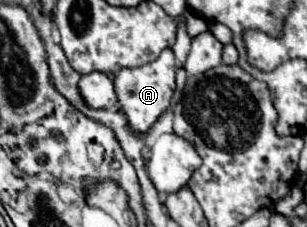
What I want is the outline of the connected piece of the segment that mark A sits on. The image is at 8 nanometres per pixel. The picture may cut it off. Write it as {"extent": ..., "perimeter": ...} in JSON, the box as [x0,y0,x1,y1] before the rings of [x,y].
{"extent":[115,48,175,134],"perimeter":[[[171,48],[163,50],[157,60],[145,66],[119,70],[115,74],[115,92],[119,98],[121,110],[127,114],[129,126],[135,134],[141,134],[147,128],[151,128],[155,120],[169,108],[173,90],[175,90],[175,54]]]}

